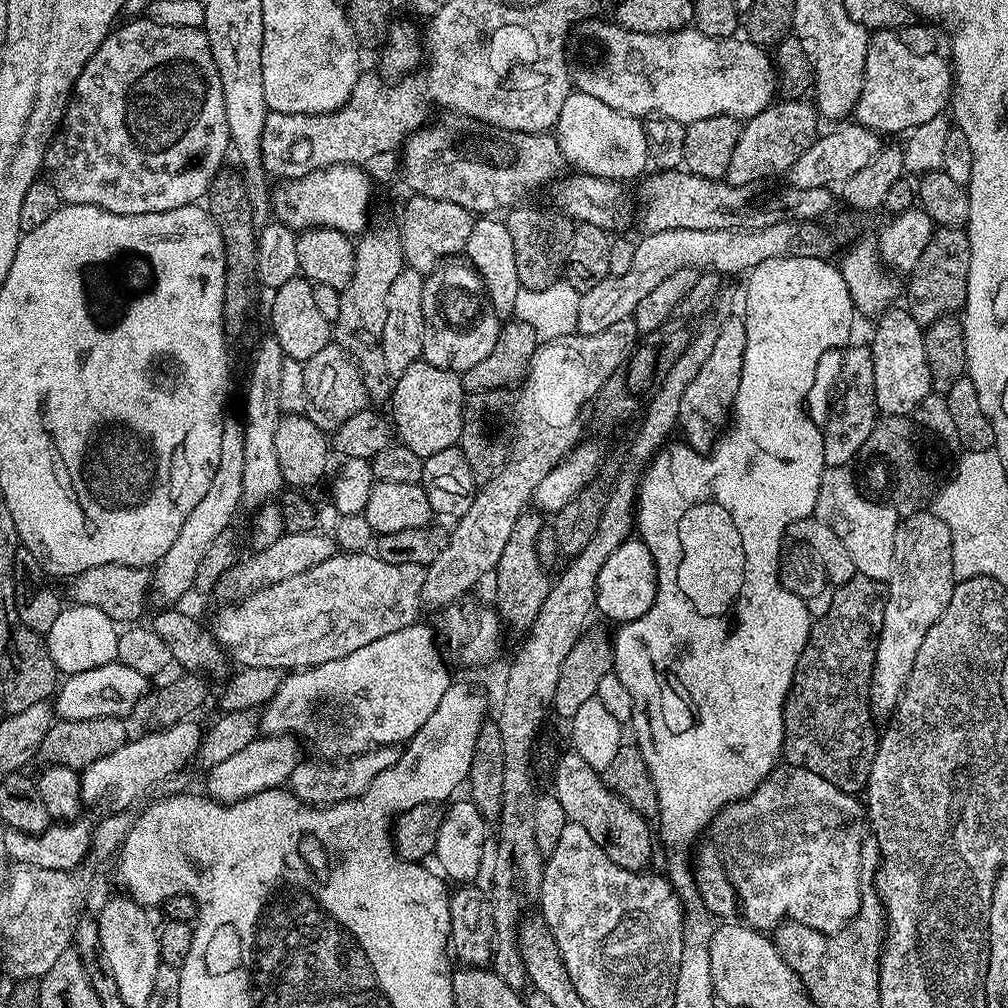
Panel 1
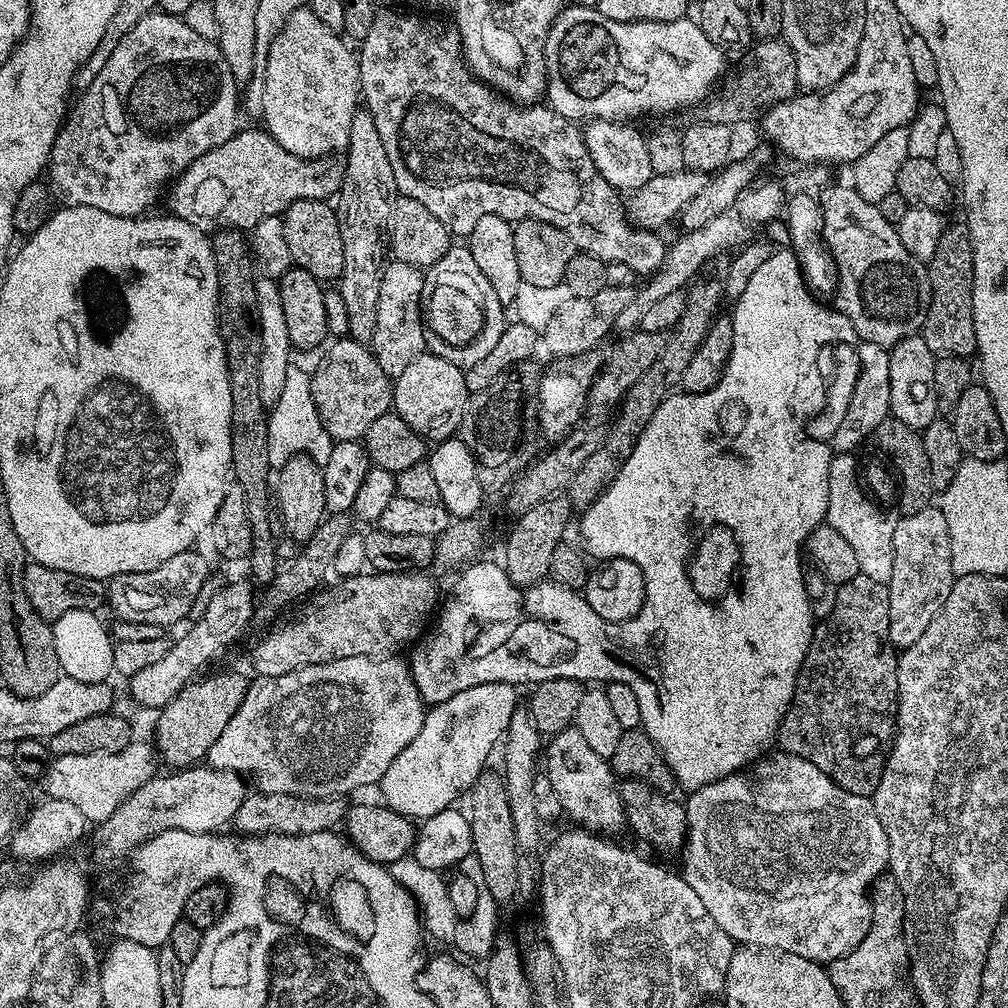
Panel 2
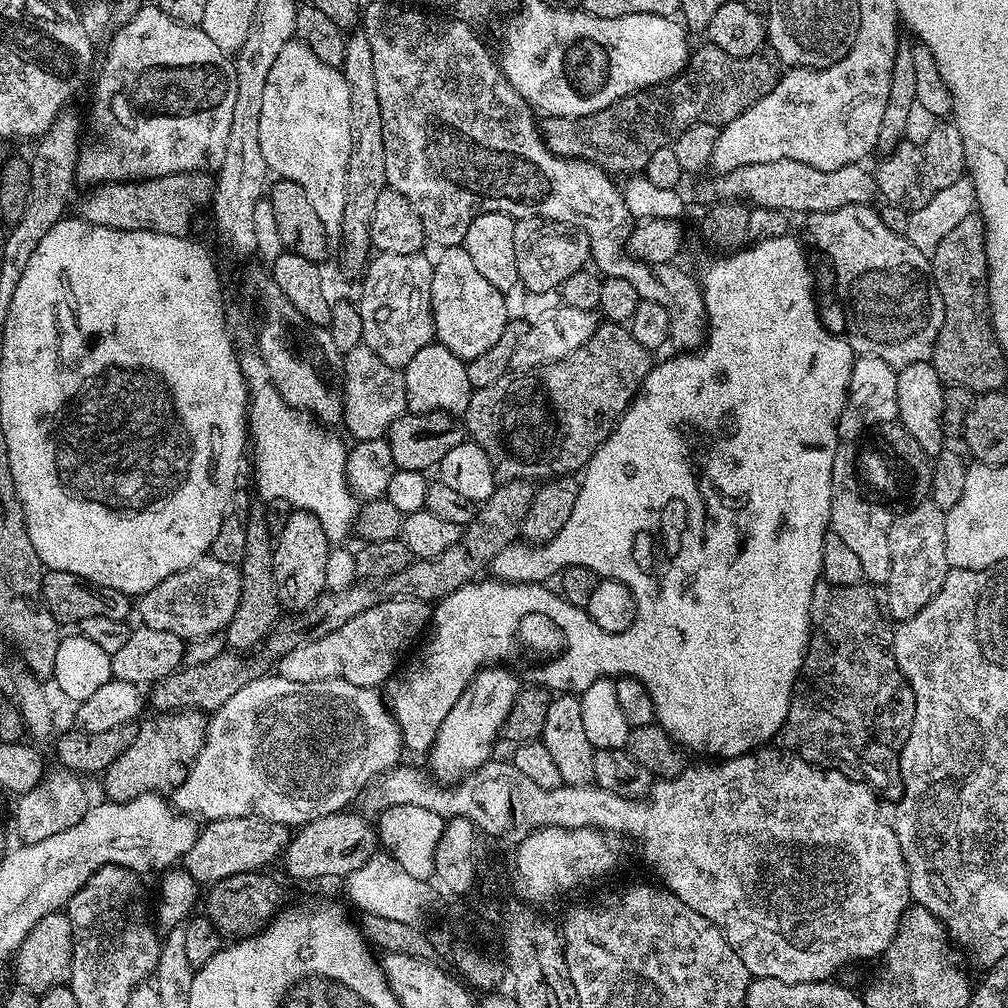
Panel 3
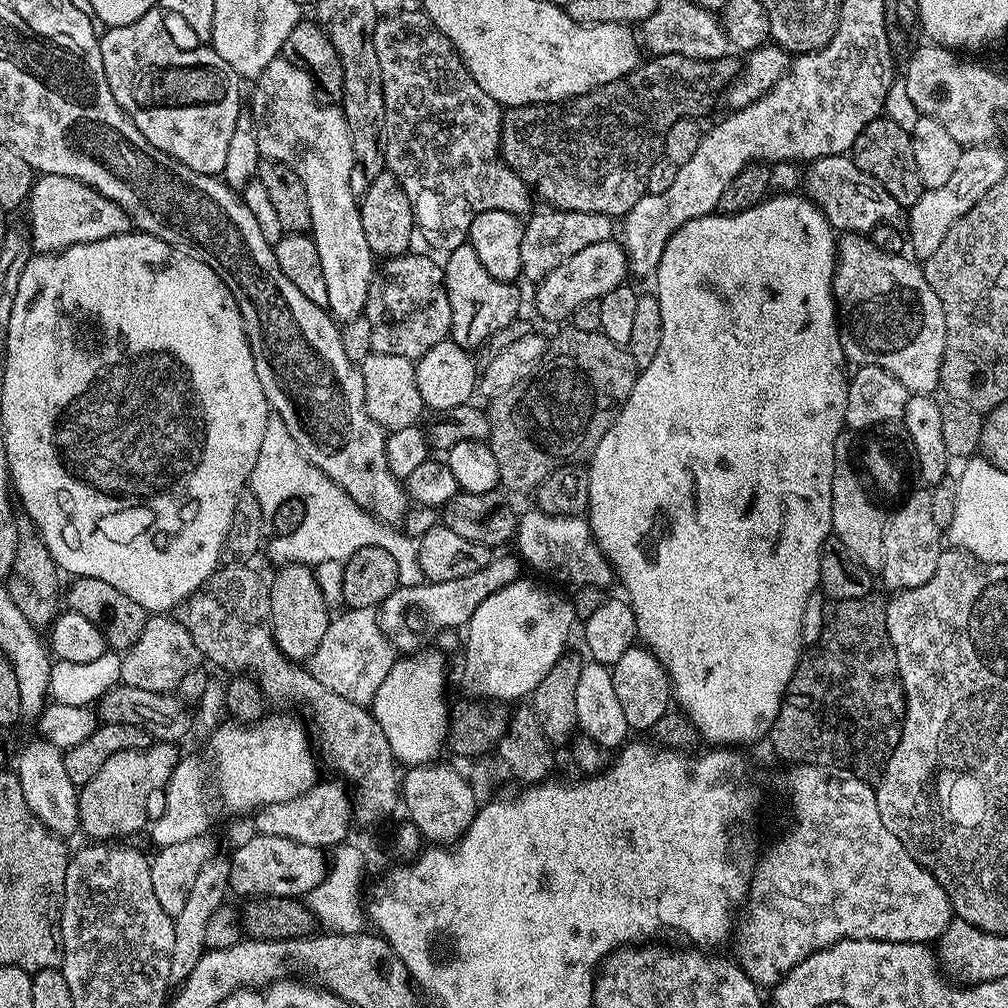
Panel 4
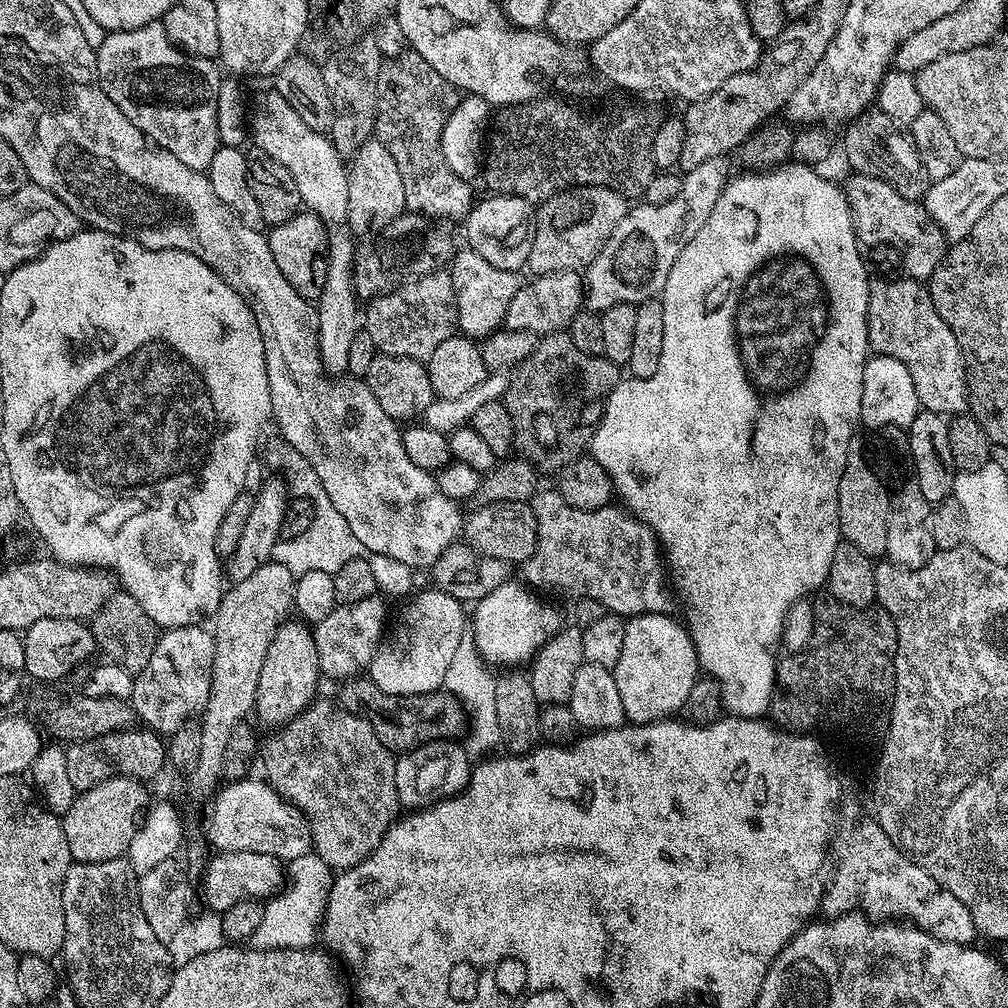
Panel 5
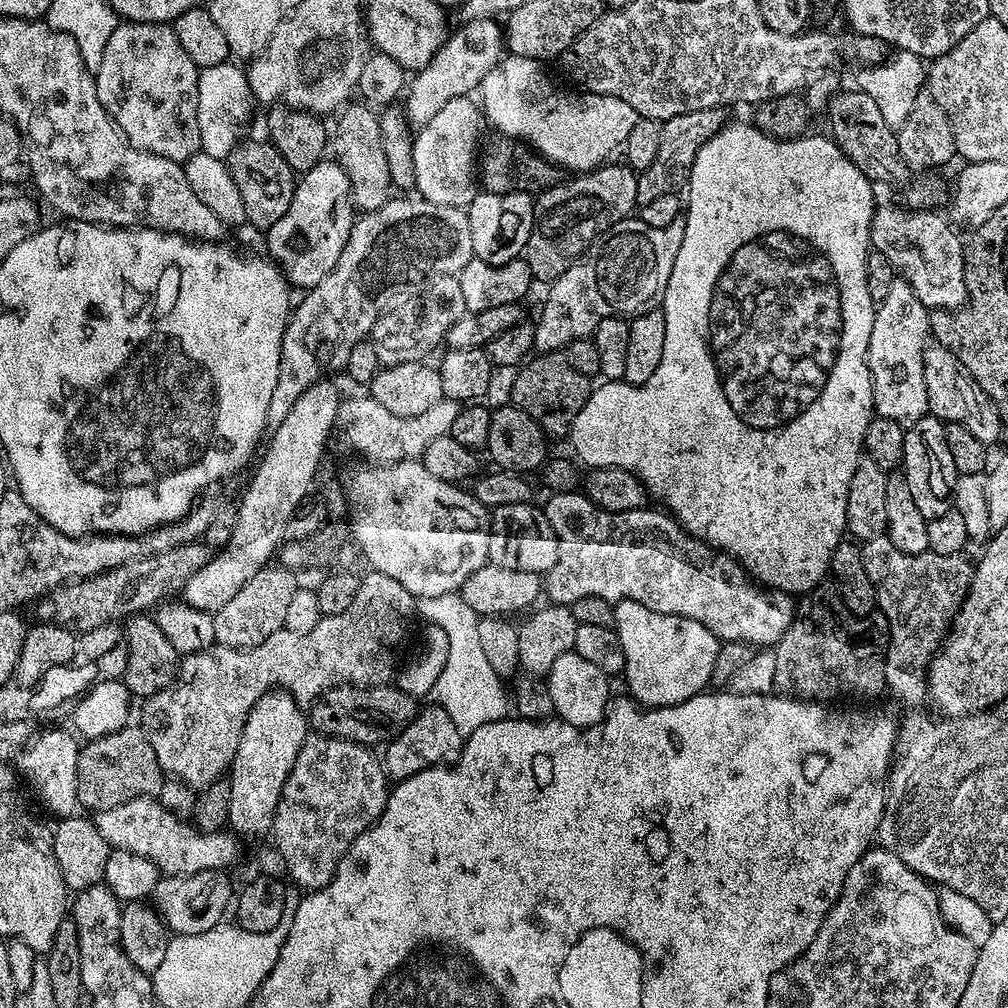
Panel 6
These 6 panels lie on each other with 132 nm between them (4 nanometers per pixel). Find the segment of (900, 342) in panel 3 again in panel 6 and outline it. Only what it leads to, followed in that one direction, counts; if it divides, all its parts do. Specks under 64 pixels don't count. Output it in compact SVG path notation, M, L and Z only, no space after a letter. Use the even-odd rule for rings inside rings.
M929 343L924 350L924 373L929 413L948 424L966 426L966 430L970 430L974 438L978 438L986 446L992 446L1002 431L1000 415L982 386L978 386L974 374L970 374L970 370L966 370L966 366L958 362L958 354L946 350L941 344Z

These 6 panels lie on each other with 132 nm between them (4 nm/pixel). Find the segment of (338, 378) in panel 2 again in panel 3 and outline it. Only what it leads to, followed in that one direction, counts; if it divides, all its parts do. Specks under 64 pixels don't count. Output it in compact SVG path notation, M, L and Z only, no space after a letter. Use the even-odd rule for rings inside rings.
M363 344L342 356L343 427L348 427L353 441L379 440L387 437L389 426L408 412L406 382L401 369L386 366L374 350Z

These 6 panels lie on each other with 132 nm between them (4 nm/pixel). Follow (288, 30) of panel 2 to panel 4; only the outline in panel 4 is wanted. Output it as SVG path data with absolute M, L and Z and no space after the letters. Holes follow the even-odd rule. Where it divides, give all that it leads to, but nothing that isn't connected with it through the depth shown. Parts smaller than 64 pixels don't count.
M277 58L270 62L270 66L266 66L266 70L262 70L262 74L255 77L254 84L256 89L252 92L252 105L250 111L252 113L253 122L256 126L256 136L258 150L261 157L265 160L277 160L286 166L290 166L290 170L294 170L294 174L298 174L298 178L302 178L302 186L306 186L306 199L310 201L310 222L312 227L310 235L313 242L318 246L318 258L322 258L322 275L326 278L326 298L328 299L327 311L333 320L337 322L347 322L349 320L357 320L364 315L364 307L366 306L366 298L370 290L370 282L374 275L374 257L370 250L370 242L366 242L366 234L362 230L362 218L360 217L360 209L358 207L358 198L350 190L350 170L354 166L354 150L350 142L350 130L346 126L346 118L343 111L339 107L331 108L328 104L319 104L316 101L316 92L318 93L318 85L312 78L312 73L307 67L301 66L299 63L284 60L288 58Z

